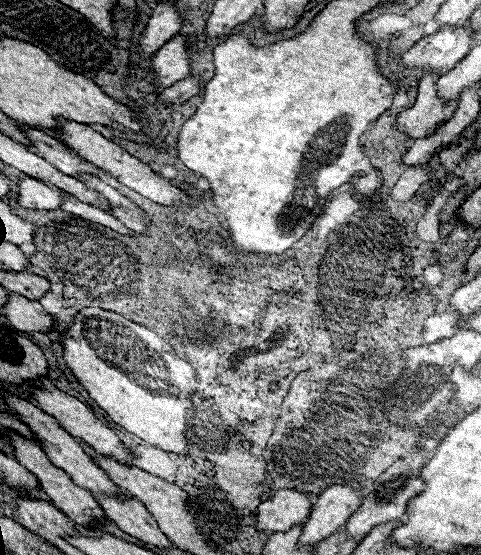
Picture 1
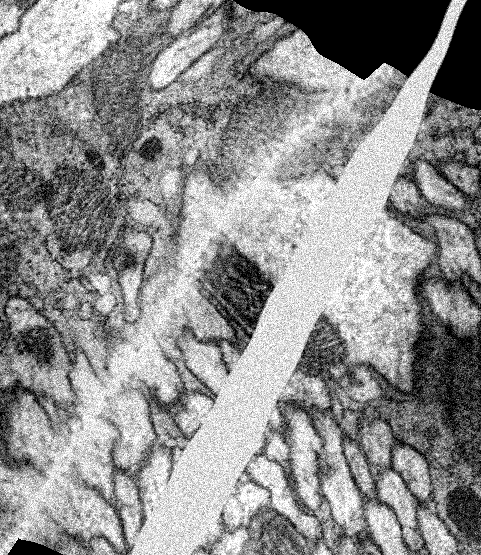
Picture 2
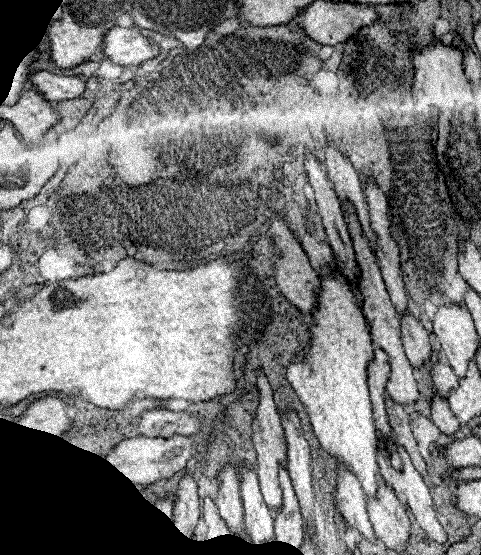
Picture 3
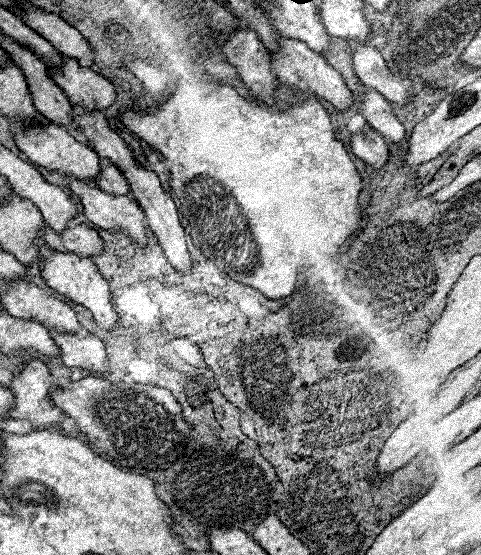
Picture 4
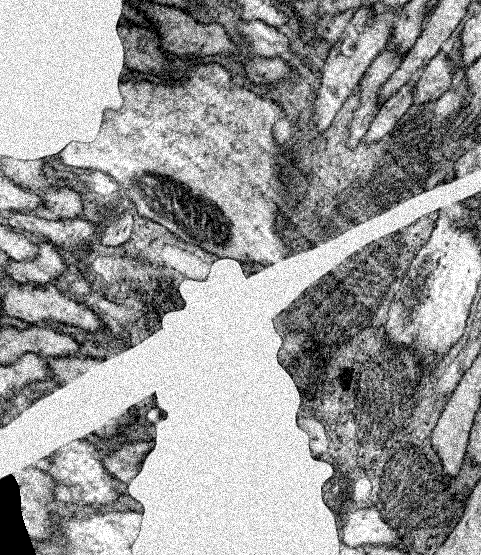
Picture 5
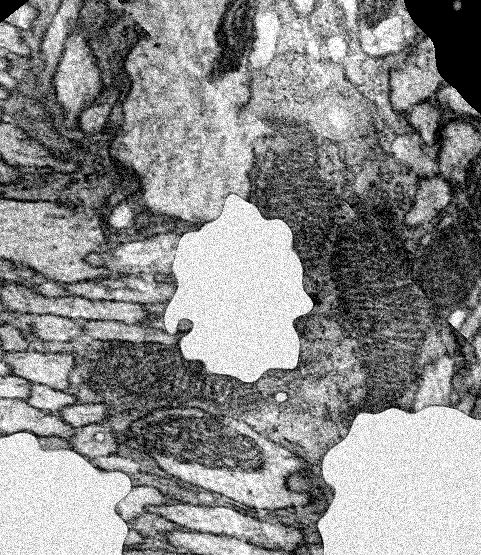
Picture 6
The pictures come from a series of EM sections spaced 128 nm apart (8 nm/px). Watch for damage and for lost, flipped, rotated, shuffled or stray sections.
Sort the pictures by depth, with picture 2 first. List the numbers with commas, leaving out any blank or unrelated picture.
2, 4, 5, 1, 6, 3

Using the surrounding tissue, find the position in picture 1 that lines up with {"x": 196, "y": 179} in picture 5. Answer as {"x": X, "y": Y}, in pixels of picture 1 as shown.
{"x": 268, "y": 186}

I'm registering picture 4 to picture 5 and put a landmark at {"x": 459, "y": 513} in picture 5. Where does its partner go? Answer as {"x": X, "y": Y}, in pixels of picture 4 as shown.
{"x": 357, "y": 551}

